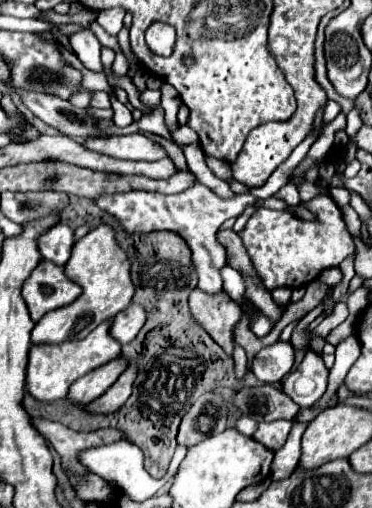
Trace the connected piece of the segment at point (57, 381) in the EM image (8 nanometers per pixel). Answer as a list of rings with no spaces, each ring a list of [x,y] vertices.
[[[109,321],[95,327],[81,341],[65,341],[59,345],[33,345],[27,363],[27,391],[37,401],[57,401],[67,395],[69,385],[85,373],[113,361],[121,353],[121,345],[109,335]]]

